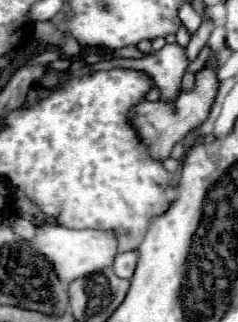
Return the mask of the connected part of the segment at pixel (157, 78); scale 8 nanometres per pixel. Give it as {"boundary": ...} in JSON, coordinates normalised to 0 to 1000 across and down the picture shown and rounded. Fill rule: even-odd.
{"boundary":[[[693,137],[668,161],[584,183],[479,180],[429,186],[387,202],[357,205],[336,220],[336,236],[387,220],[458,217],[483,208],[567,211],[601,217],[643,242],[643,261],[668,273],[685,317],[744,311],[761,286],[761,242],[786,217],[786,174],[777,149],[752,137]]]}

